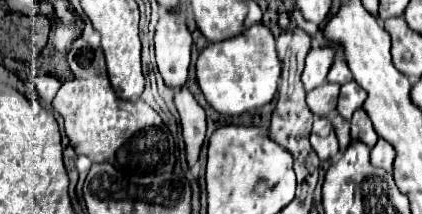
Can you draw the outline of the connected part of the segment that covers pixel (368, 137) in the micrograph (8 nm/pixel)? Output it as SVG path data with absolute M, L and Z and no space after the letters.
M363 109L355 111L355 115L351 119L351 139L353 141L363 141L367 147L373 147L379 139L373 125L371 125L369 115Z

